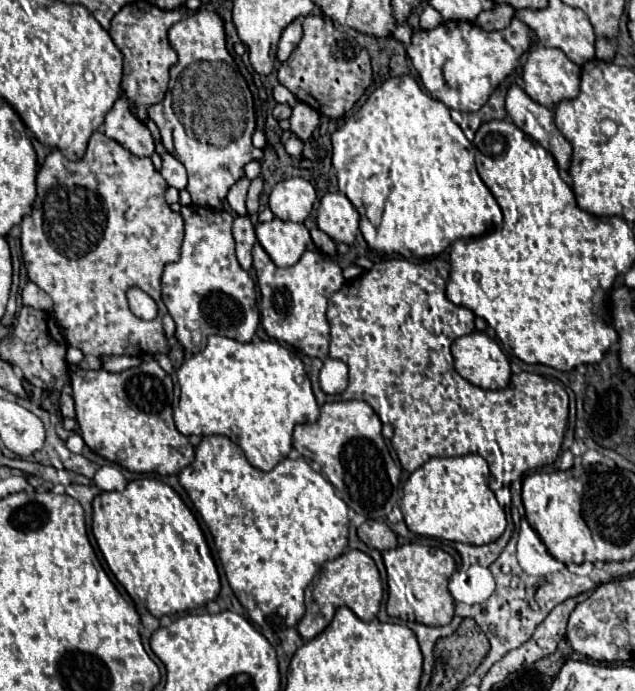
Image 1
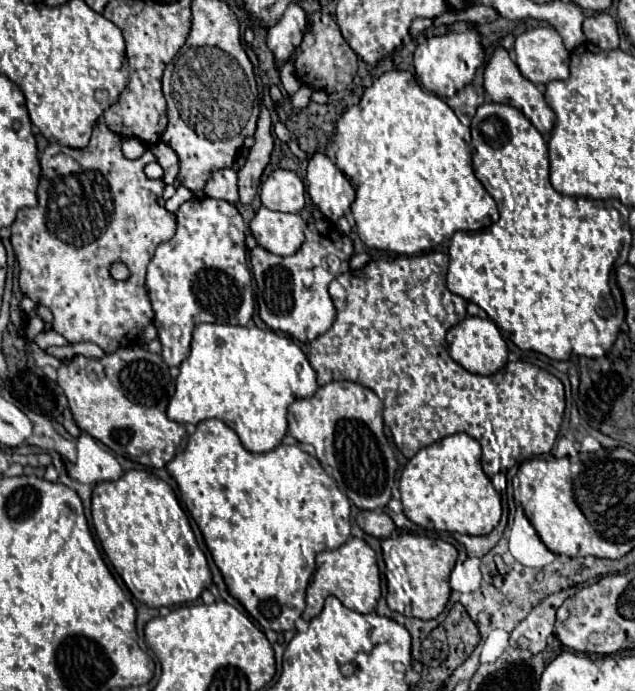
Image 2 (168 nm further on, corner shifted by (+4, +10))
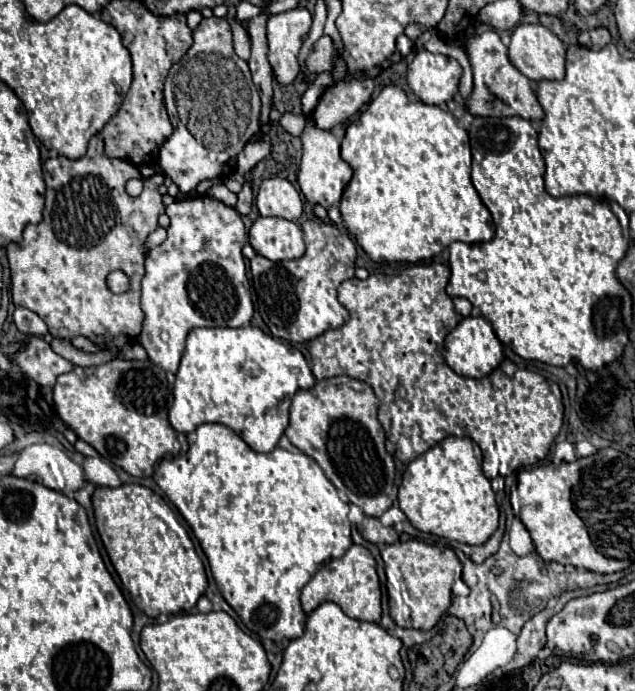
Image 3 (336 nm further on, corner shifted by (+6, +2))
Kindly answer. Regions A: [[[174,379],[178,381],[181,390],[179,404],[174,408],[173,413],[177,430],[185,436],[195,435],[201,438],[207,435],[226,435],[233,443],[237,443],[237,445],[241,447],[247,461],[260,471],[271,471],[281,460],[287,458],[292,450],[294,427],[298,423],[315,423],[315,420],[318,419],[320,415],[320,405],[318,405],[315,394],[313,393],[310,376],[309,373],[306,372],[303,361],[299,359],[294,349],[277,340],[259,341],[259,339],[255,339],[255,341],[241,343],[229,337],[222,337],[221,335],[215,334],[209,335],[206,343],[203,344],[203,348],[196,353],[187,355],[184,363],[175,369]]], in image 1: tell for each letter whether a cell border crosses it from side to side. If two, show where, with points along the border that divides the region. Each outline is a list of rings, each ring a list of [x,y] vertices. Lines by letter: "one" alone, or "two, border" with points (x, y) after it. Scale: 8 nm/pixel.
A: one

